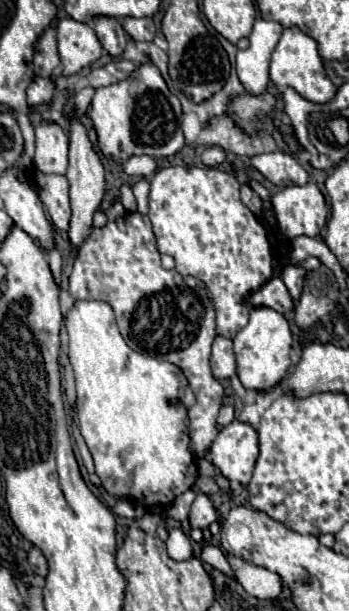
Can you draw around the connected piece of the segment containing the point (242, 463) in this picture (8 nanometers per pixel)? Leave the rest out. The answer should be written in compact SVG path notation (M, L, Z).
M231 422L213 440L213 452L209 450L209 456L225 478L247 486L259 456L257 432L249 424Z

